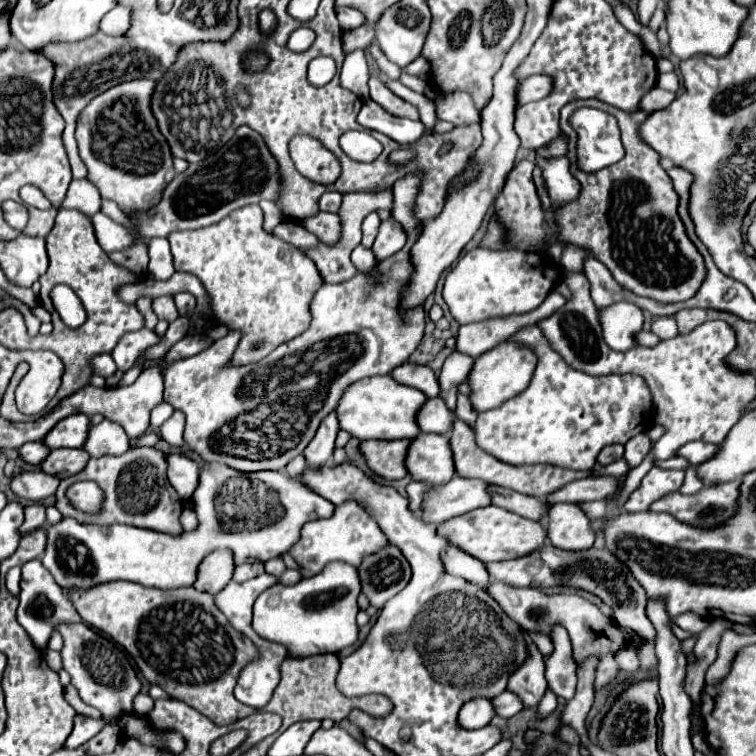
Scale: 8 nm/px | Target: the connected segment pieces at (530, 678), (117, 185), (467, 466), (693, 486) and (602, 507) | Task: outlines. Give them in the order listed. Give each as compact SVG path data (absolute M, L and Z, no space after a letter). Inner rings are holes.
M527 637L527 643L531 645L531 657L527 657L527 661L511 675L507 689L515 695L519 695L519 699L523 701L523 709L531 709L535 707L541 697L547 691L547 681L545 681L545 663L543 663L543 655L539 653L539 649L533 645L533 641Z
M135 79L119 83L97 95L79 115L75 139L79 155L89 169L87 179L99 189L101 197L111 199L119 209L147 211L159 203L165 187L173 181L173 155L165 137L159 133L149 99L155 81Z
M457 419L455 425L453 425L453 431L451 431L451 451L453 451L453 457L455 457L455 469L461 477L479 477L483 481L489 481L489 483L495 483L495 485L501 485L501 487L509 487L513 491L519 491L519 493L525 493L525 495L531 495L531 497L537 497L537 499L547 499L547 495L555 493L557 489L565 487L567 483L575 481L575 479L583 479L583 477L589 477L593 471L573 471L573 469L563 469L563 467L553 467L553 465L507 465L503 461L499 461L497 457L489 455L487 451L483 451L477 443L475 443L475 433L473 429Z
M689 467L689 469L687 469L685 483L681 485L679 493L697 493L701 487L703 487L703 483L701 483L701 479L697 477L697 473L695 473L695 467Z
M595 501L595 503L581 503L579 505L583 509L583 513L589 517L589 521L599 521L607 517L607 503L605 501Z

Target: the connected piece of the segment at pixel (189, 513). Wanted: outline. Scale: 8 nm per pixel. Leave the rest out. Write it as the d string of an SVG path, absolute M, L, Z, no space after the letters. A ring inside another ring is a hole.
M183 505L181 509L181 517L179 517L179 523L183 525L185 531L191 531L197 527L197 517L195 517L195 511L189 507L189 505Z

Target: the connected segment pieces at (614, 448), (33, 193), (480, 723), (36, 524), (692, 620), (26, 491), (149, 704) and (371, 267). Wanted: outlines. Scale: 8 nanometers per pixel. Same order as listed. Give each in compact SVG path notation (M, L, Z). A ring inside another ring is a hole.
M615 443L615 445L607 445L607 447L601 449L601 453L599 453L599 457L597 457L597 463L609 465L609 463L621 459L621 457L623 457L623 445L617 445L617 443Z
M25 185L21 189L21 199L23 199L25 205L31 205L35 209L49 209L51 207L47 197L43 197L43 191L37 189L35 185Z
M477 697L477 699L471 699L467 701L461 711L459 711L459 725L463 729L481 729L485 727L491 719L495 717L495 711L491 707L491 701L489 699L483 699L483 697Z
M29 505L25 507L25 521L19 527L19 535L27 535L45 525L45 507L43 505Z
M681 613L673 621L675 621L675 625L679 625L681 629L691 631L691 633L701 633L701 629L707 629L707 625L711 625L711 621L707 621L705 617L699 617L697 613Z
M25 471L11 479L11 489L17 497L29 499L29 501L41 501L49 495L55 495L55 489L59 487L59 479L51 477L43 471Z
M139 693L133 701L133 713L139 716L146 716L153 707L153 699L146 693Z
M359 245L353 253L351 253L351 261L357 269L357 273L375 273L379 261L375 259L371 249L365 249L363 245Z

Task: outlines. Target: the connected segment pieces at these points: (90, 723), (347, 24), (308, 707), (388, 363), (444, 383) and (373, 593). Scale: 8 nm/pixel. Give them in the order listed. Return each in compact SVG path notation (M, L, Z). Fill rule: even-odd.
M77 715L77 717L75 717L73 733L71 733L67 738L64 747L75 749L83 745L89 737L93 737L95 733L99 733L99 731L101 731L101 727L103 727L105 723L107 723L107 721L103 721L103 719L89 719L89 717Z
M337 7L337 19L341 23L341 29L357 29L361 25L365 25L367 17L363 17L363 13L349 9L349 7Z
M333 653L311 655L311 657L303 657L303 659L285 659L281 669L283 669L283 677L281 677L271 701L265 705L265 711L281 715L283 731L297 719L307 721L307 719L325 719L327 717L333 721L341 721L347 717L347 713L353 707L359 707L361 711L365 711L373 717L385 717L387 713L393 711L393 705L385 695L345 697L343 693L339 693L335 687L335 675L339 671L339 657ZM297 699L301 699L301 701L297 701Z
M421 169L411 171L405 177L397 179L393 185L393 193L395 193L393 217L401 221L405 229L407 245L399 253L381 261L379 273L375 275L369 277L355 275L353 279L337 285L325 283L311 301L313 321L303 335L279 345L271 355L267 355L259 363L231 369L225 363L229 363L229 357L233 355L239 343L239 333L229 331L225 337L213 341L205 351L189 359L177 361L173 365L167 365L163 369L163 379L165 379L163 399L171 403L175 409L181 409L185 413L187 423L185 423L183 439L191 451L199 453L205 461L219 461L245 473L263 471L263 469L279 471L293 457L303 453L303 449L315 437L323 417L327 417L327 413L331 413L337 407L337 401L343 395L347 385L363 377L387 375L391 369L407 361L407 357L421 343L423 329L425 329L423 305L417 305L417 309L403 309L401 305L403 293L407 291L413 273L411 245L415 245L423 229L421 219L417 219L415 213L411 213L411 205L415 203L415 197L421 193L423 177L425 173Z
M453 351L445 363L443 363L443 369L441 369L441 375L439 375L439 385L441 385L441 399L447 401L447 407L451 411L455 411L455 395L457 395L457 385L463 383L471 371L471 365L473 365L473 359L467 357L467 355L461 355L457 351Z
M387 545L387 549L363 557L357 573L361 579L361 591L377 609L397 595L411 579L411 567L395 545Z

